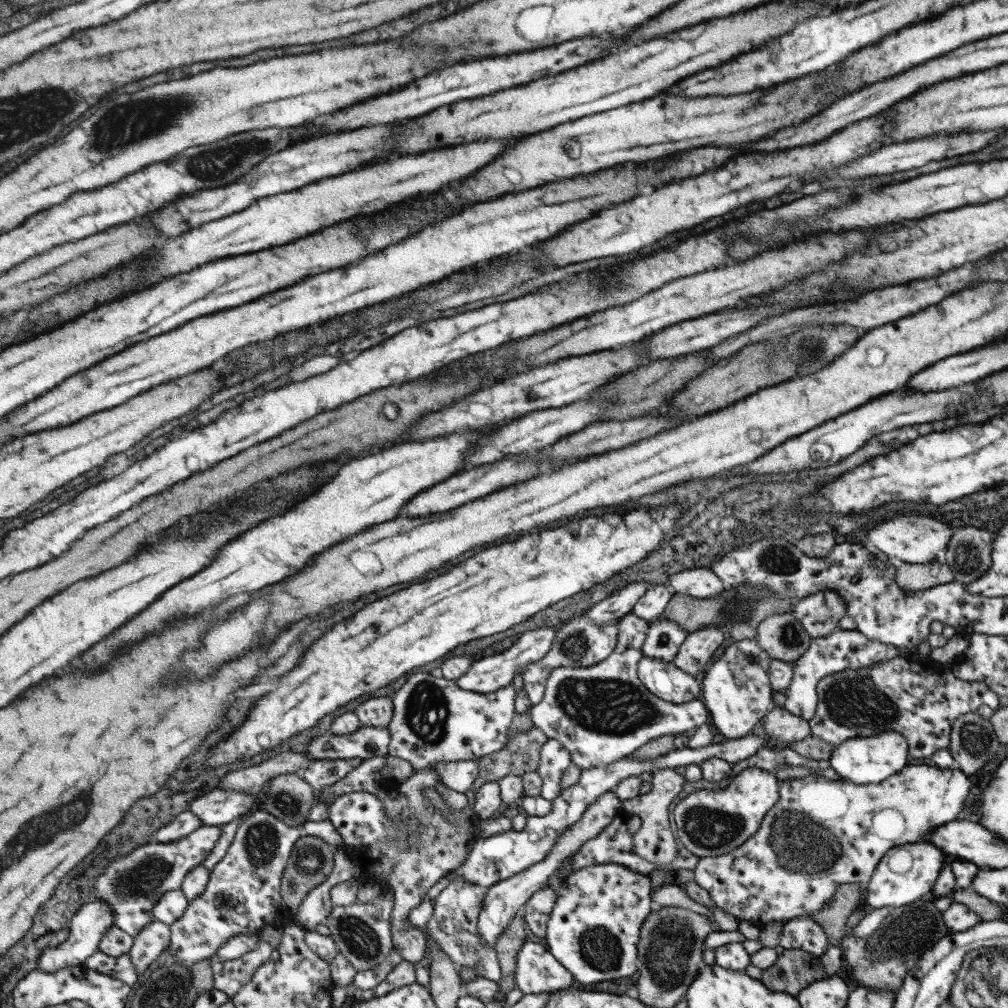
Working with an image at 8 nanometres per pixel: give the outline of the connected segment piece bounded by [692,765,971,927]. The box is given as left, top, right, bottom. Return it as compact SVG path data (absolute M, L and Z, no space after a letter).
M908 765L877 784L847 784L817 775L780 781L777 801L763 816L755 834L725 854L698 858L692 870L693 882L707 891L723 912L758 927L773 920L785 922L808 916L826 907L835 889L845 883L860 884L860 900L865 902L868 880L890 848L928 842L926 836L935 827L955 820L970 796L971 782L967 777L958 769Z

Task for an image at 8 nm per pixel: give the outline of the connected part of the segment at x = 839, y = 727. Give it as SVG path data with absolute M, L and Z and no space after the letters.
M897 656L891 660L884 660L883 662L874 664L869 668L843 670L841 672L824 676L816 684L815 693L817 695L816 709L814 715L808 720L810 735L823 740L823 742L829 745L837 747L839 744L842 744L848 739L877 736L877 734L881 734L883 732L897 732L903 736L904 740L907 740L907 756L912 759L931 758L931 756L935 754L935 752L941 750L941 748L947 748L949 744L949 732L951 724L958 716L976 711L981 704L989 706L989 708L991 708L993 711L997 710L997 708L1003 704L1002 699L1000 699L994 692L991 692L991 689L984 682L959 679L958 677L953 676L950 671L947 671L945 668L941 668L941 670L935 672L933 671L933 673L926 673L923 669L921 669L919 664L908 661L908 659L903 656Z

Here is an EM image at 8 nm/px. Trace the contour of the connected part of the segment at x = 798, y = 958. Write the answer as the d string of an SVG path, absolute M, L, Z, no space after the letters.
M779 949L775 962L773 962L771 966L762 969L761 978L759 978L759 980L765 988L795 996L808 984L822 979L825 976L826 974L825 971L823 971L819 957L809 954L807 951L801 949Z

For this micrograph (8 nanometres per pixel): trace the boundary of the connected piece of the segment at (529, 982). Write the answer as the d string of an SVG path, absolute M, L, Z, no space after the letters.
M528 937L517 951L514 983L523 995L571 988L573 980L571 973L536 939Z

